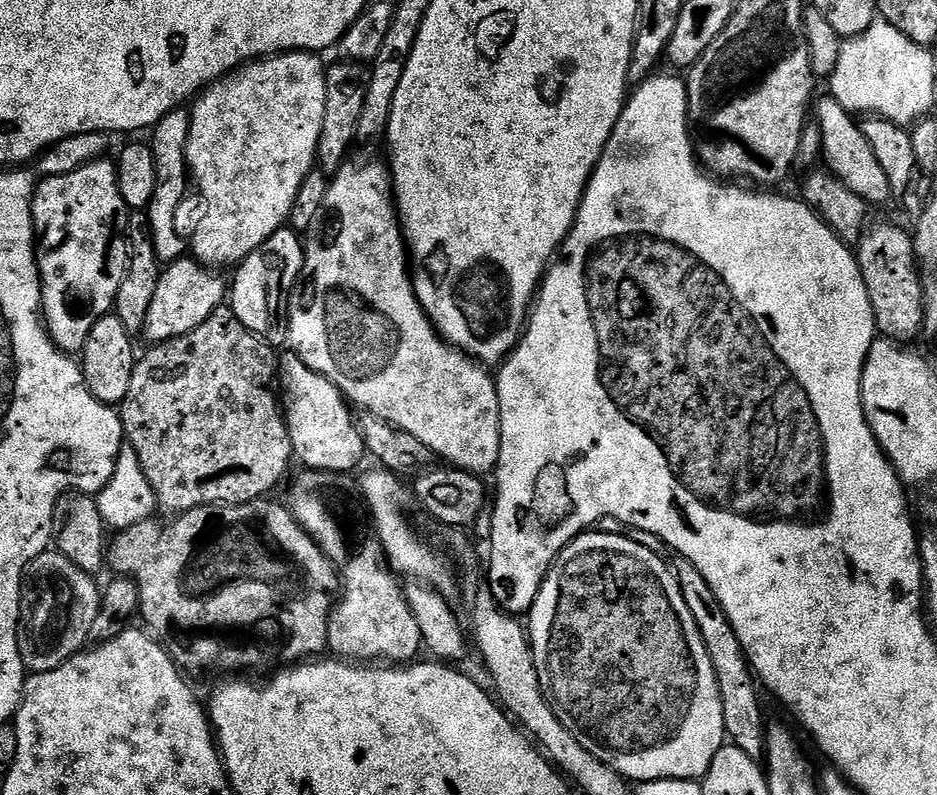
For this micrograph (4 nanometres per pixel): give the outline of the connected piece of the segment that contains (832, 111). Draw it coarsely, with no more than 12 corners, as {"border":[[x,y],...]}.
{"border":[[815,105],[822,160],[854,194],[891,197],[892,187],[853,113]]}

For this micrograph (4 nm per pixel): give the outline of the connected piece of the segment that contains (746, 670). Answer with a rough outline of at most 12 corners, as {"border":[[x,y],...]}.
{"border":[[670,567],[714,666],[725,737],[763,761],[761,689],[702,570]]}

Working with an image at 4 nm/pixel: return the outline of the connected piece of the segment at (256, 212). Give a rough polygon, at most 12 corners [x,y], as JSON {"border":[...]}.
{"border":[[251,61],[191,105],[208,216],[190,252],[239,266],[317,167],[326,64]]}

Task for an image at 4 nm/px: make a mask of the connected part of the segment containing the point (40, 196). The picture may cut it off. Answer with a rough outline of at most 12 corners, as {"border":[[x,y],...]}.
{"border":[[108,158],[32,196],[40,303],[83,353],[128,269],[130,209]]}

